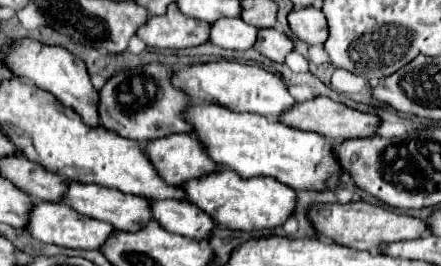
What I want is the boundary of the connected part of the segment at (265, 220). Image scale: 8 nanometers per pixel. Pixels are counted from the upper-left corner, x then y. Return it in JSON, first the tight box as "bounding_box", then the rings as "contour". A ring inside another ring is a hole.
{"bounding_box":[183,168,297,232],"contour":[[[229,168],[187,182],[183,190],[189,196],[189,202],[211,214],[213,220],[217,220],[217,224],[229,230],[243,232],[271,230],[283,226],[295,214],[297,204],[297,192],[289,186],[283,186],[275,178],[241,178],[237,172]]]}

